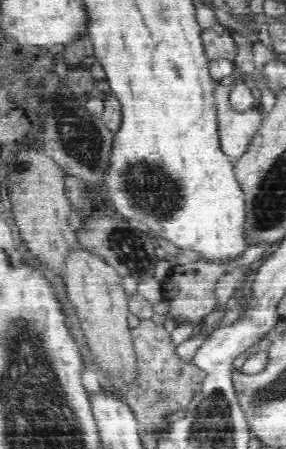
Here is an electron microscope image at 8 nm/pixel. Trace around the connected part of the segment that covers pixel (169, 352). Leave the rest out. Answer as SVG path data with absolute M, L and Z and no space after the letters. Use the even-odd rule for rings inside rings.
M151 320L140 321L137 328L130 329L130 333L136 352L141 387L122 389L122 395L135 416L142 423L146 423L148 429L152 429L169 414L184 409L194 396L202 392L207 373L195 364L188 365L180 361L168 332Z

